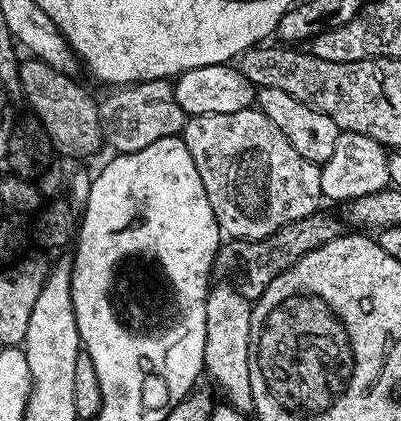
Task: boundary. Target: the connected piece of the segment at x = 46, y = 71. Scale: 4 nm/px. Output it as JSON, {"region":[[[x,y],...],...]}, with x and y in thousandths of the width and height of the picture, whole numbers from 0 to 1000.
{"region":[[[67,135],[67,143],[60,138],[47,154],[55,233],[67,235],[80,268],[90,273],[80,276],[92,285],[112,330],[117,321],[115,337],[132,352],[135,366],[207,378],[214,368],[232,366],[247,347],[254,352],[262,328],[242,235],[234,235],[202,200],[185,197],[187,192],[180,181],[152,173],[132,164],[132,154],[85,135]]]}

